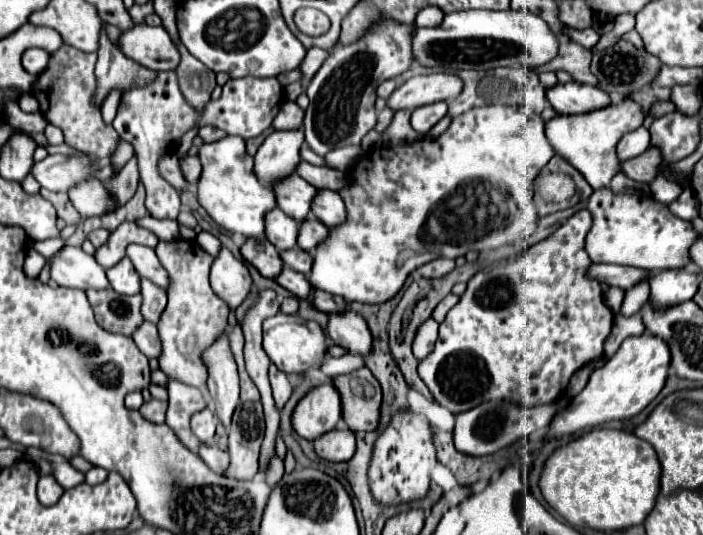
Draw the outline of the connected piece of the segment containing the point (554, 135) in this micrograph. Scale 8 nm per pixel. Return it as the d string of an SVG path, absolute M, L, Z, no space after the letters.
M624 99L618 105L608 105L584 115L556 115L546 121L544 135L554 151L564 157L574 169L578 169L592 189L602 189L618 173L620 161L616 157L616 145L624 133L638 129L644 123L644 111L638 103Z

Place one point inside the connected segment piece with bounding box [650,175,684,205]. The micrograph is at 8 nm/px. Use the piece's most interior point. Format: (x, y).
(666, 190)

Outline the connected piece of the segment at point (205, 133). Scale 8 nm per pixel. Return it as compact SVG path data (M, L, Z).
M202 127L198 129L198 137L202 137L204 143L212 143L212 141L218 141L222 139L226 133L224 131L218 131L216 127Z

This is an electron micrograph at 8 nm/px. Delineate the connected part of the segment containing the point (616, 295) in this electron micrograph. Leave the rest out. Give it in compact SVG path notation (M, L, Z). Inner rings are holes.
M610 287L610 289L606 291L606 295L604 295L604 301L606 301L606 305L608 305L614 313L618 313L620 303L622 303L622 297L624 297L624 291L618 291L618 287Z

